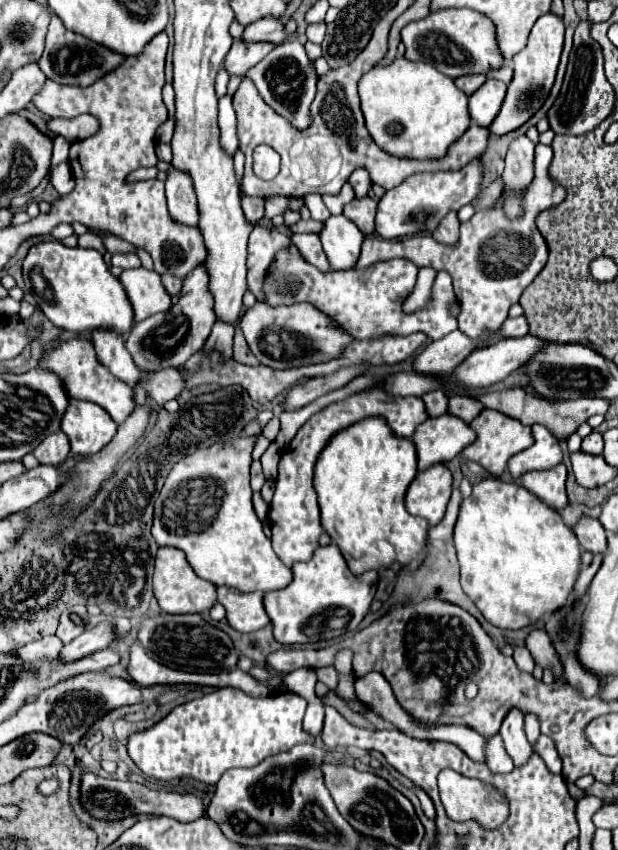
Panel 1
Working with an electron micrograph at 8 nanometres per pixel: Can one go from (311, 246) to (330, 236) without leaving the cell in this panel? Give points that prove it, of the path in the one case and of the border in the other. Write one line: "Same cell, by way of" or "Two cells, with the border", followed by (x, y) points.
Two cells, with the border (318, 234), (326, 258), (329, 260), (329, 263), (331, 264), (331, 270)

